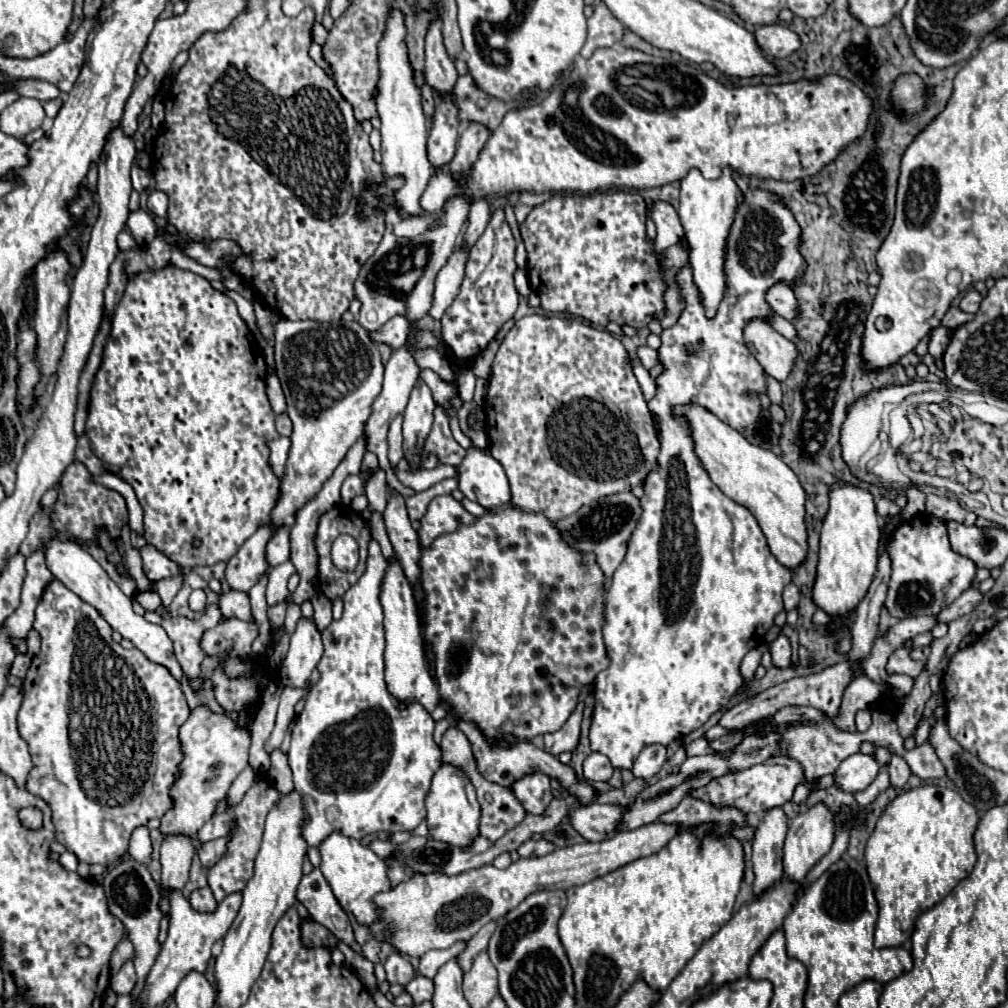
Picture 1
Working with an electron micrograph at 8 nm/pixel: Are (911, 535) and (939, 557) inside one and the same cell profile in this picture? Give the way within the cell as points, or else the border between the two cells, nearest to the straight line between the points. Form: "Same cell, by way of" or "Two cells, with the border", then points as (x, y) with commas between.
Same cell, by way of (922, 538)

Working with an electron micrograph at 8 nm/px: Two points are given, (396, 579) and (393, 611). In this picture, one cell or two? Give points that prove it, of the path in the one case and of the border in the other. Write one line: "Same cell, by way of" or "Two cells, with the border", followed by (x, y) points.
Same cell, by way of (387, 595)

